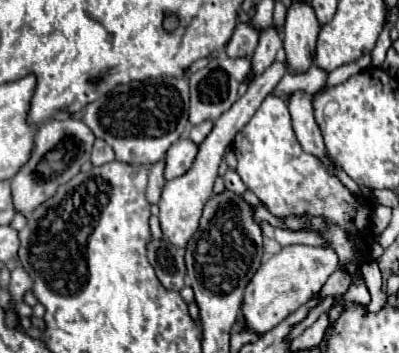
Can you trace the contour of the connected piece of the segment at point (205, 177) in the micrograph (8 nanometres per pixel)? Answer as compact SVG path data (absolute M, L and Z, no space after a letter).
M274 61L262 75L254 77L254 81L250 83L248 91L244 97L240 97L230 111L226 111L226 115L222 115L220 119L214 121L214 129L212 133L204 139L204 143L198 145L198 155L194 159L192 169L172 181L166 181L164 191L162 191L162 199L158 203L160 207L160 227L162 227L162 235L174 245L174 247L186 247L186 243L190 241L190 235L194 235L194 231L198 231L198 223L206 205L206 199L210 199L212 195L212 187L214 181L218 177L218 165L224 157L224 149L232 143L232 139L236 137L236 133L250 121L250 117L254 115L254 111L258 111L258 107L262 105L262 99L266 99L268 93L272 93L272 89L278 85L278 81L284 77L284 73L288 71L286 61Z

